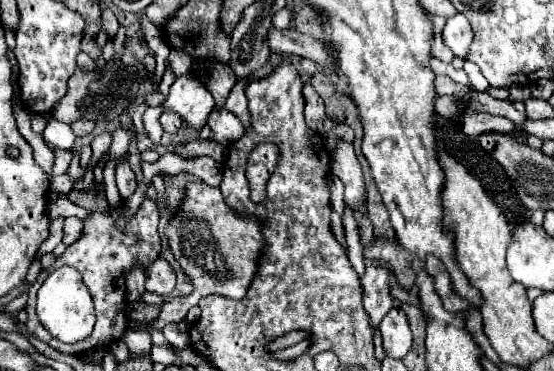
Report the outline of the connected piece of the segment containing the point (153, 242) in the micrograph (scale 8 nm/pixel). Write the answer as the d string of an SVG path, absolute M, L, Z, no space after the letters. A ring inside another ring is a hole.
M144 199L142 205L138 207L138 211L126 219L126 211L124 211L124 203L120 203L118 207L108 207L108 211L90 211L88 219L84 221L84 229L78 241L74 241L70 247L66 247L66 251L56 257L56 263L50 265L48 269L44 269L38 279L30 285L28 289L28 321L26 327L28 331L42 339L44 343L52 345L58 351L66 351L66 353L74 353L74 355L82 355L86 351L92 351L96 347L104 347L110 345L118 339L122 339L122 335L128 331L130 327L130 319L128 319L128 301L126 301L126 275L130 275L130 271L134 267L142 267L146 269L154 259L160 257L160 235L158 235L158 223L160 223L160 211L156 207L156 203L152 199ZM60 265L72 265L80 271L92 301L96 305L96 325L94 331L88 339L78 341L74 345L64 345L56 339L52 339L48 335L48 331L40 325L40 319L36 315L36 293L40 289L40 285L44 283L46 275L50 275L54 269L58 269Z

